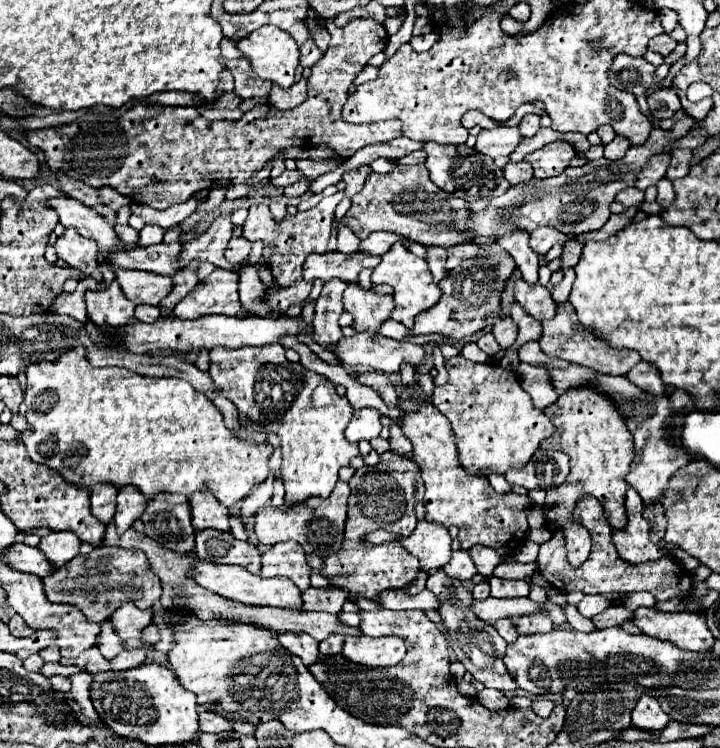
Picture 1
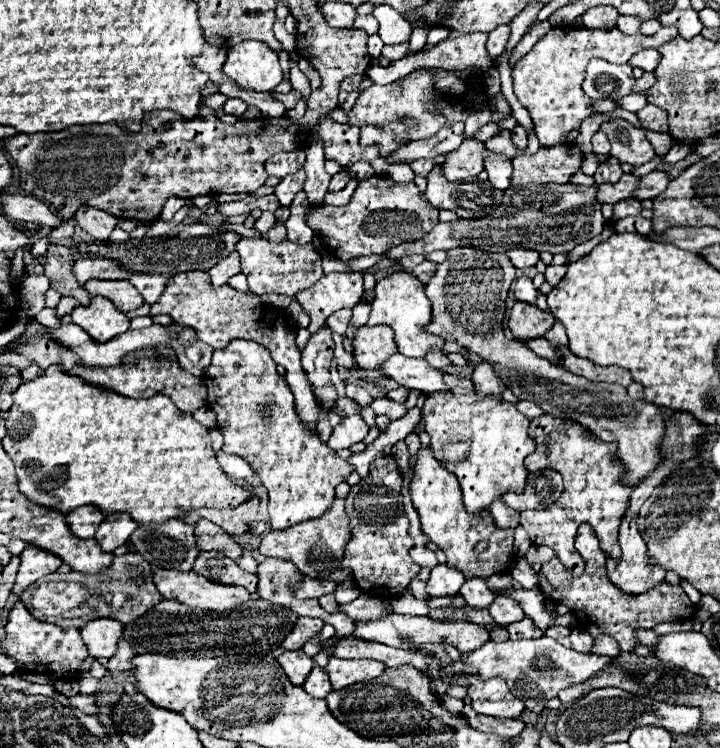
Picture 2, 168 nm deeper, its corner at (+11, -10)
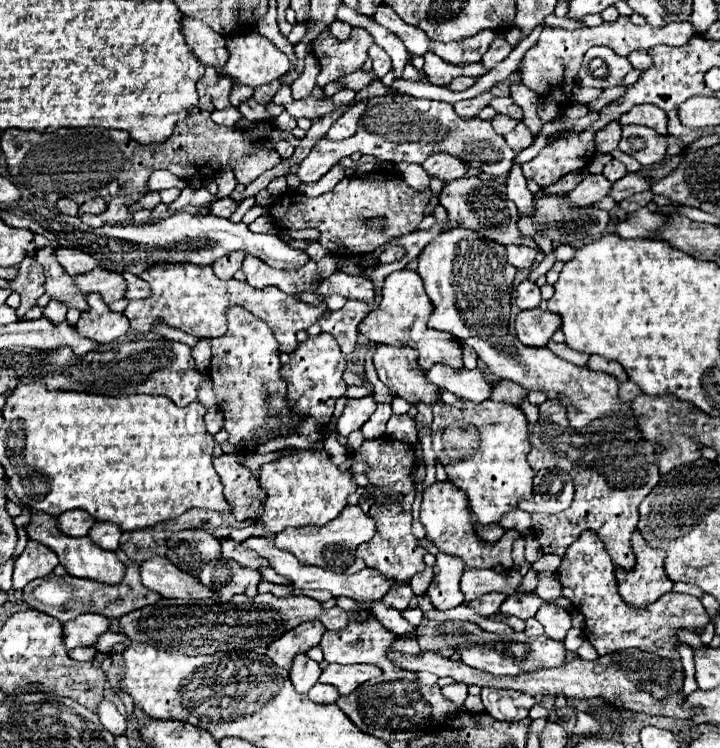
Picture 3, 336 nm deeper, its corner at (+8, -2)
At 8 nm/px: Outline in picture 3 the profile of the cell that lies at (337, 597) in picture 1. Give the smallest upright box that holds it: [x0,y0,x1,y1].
[267,620,325,670]

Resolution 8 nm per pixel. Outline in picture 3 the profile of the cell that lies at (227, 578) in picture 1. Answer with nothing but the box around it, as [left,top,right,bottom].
[141,556,217,600]

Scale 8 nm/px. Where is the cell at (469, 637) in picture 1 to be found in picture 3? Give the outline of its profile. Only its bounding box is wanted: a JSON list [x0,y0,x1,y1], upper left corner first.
[481,688,535,720]

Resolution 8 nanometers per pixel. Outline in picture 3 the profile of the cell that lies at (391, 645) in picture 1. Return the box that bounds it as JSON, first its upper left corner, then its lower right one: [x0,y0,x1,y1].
[319,664,381,694]

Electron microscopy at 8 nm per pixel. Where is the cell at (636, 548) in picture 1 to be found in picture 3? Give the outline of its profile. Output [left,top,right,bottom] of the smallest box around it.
[615,530,673,606]

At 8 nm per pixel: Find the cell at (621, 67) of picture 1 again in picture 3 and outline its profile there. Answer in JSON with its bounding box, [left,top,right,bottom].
[579,46,631,88]

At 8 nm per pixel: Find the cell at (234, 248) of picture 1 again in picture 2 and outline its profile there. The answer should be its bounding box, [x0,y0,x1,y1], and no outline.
[208,252,240,286]

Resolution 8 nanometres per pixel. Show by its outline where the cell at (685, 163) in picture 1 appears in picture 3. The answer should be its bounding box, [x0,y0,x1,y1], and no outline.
[611,172,651,202]

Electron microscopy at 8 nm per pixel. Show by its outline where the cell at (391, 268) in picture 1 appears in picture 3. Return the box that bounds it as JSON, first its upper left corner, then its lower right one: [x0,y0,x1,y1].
[359,270,461,370]

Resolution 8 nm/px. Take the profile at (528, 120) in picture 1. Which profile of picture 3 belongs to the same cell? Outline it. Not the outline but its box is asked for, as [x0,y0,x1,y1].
[505,122,533,154]

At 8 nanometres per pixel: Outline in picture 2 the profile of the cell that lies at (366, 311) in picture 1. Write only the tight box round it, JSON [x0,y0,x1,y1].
[354,326,398,370]

